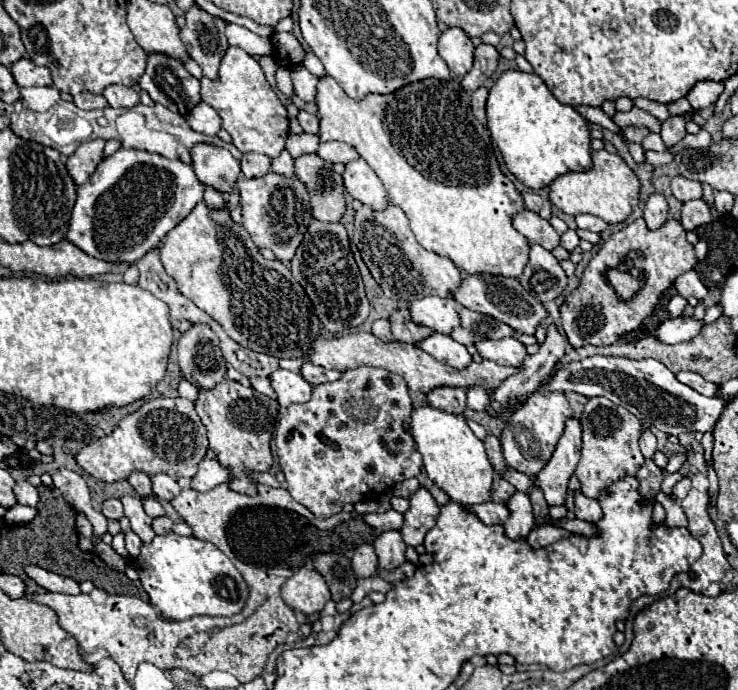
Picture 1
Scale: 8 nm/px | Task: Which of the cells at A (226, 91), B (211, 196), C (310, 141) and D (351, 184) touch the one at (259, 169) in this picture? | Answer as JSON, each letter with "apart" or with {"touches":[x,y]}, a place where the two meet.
{"A":{"touches":[258,153]},"B":"apart","C":"apart","D":"apart"}

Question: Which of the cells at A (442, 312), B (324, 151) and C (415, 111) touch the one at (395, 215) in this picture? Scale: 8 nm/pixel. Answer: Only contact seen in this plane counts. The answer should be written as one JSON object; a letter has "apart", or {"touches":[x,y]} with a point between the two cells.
{"A":{"touches":[429,295]},"B":"apart","C":{"touches":[419,243]}}

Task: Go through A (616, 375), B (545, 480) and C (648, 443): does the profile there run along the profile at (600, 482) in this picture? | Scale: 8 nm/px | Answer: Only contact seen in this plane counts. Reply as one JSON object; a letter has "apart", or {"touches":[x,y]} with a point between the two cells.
{"A":{"touches":[622,406]},"B":{"touches":[581,445]},"C":{"touches":[638,443]}}

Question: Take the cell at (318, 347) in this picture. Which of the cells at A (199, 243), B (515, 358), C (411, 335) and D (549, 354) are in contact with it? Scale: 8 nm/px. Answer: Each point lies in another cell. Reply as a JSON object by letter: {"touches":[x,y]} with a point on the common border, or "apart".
{"A":{"touches":[311,346]},"B":{"touches":[501,365]},"C":{"touches":[405,342]},"D":{"touches":[505,379]}}

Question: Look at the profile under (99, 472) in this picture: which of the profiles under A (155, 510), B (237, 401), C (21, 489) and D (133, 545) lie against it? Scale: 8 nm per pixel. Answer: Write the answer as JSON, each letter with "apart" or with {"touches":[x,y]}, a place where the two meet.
{"A":"apart","B":{"touches":[203,425]},"C":"apart","D":"apart"}

